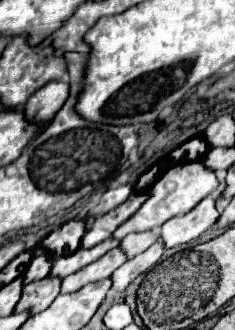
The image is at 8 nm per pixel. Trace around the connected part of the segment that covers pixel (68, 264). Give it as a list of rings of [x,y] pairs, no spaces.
[[[108,238],[108,240],[104,240],[102,244],[98,244],[98,246],[94,246],[94,248],[88,248],[88,250],[86,250],[86,248],[78,248],[78,252],[74,252],[74,254],[70,254],[70,256],[60,256],[60,258],[54,260],[54,268],[52,268],[50,276],[60,276],[60,278],[64,278],[64,276],[68,276],[68,274],[84,268],[86,264],[98,260],[100,256],[104,256],[106,252],[110,252],[110,250],[116,248],[118,244],[120,244],[120,240]]]

